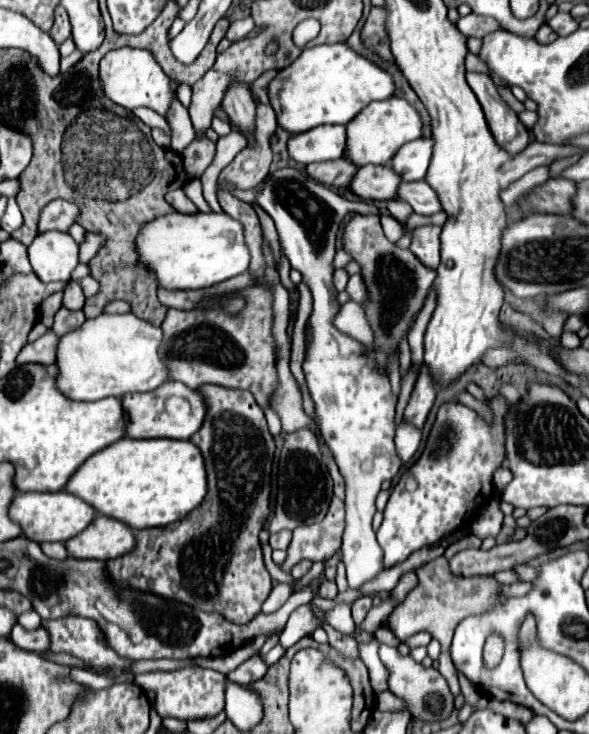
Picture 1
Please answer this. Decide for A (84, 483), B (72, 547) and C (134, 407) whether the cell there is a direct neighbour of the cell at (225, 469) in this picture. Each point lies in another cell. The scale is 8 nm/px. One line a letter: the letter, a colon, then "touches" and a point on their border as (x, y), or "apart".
A: touches (198, 504)
B: touches (125, 553)
C: touches (204, 414)

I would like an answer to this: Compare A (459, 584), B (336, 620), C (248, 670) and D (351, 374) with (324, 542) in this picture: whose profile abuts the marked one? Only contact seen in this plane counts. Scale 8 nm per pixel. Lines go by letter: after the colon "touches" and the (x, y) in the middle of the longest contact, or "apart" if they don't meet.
A: apart
B: apart
C: apart
D: touches (345, 524)

